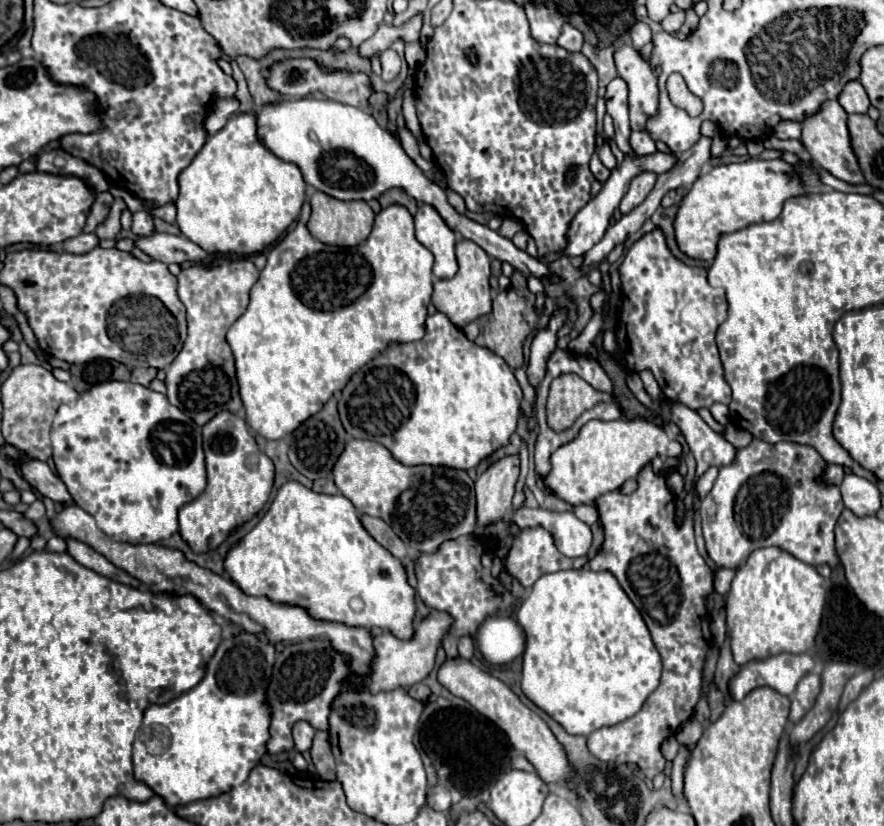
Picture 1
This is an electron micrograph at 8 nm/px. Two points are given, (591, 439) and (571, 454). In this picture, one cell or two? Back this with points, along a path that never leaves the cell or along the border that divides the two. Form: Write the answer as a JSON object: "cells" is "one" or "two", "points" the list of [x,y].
{"cells":"one","points":[[583,449]]}

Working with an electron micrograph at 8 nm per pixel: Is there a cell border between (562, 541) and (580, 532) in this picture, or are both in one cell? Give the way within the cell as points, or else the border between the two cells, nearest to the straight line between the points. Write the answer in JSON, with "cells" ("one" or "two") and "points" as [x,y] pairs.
{"cells":"one","points":[[574,542]]}

